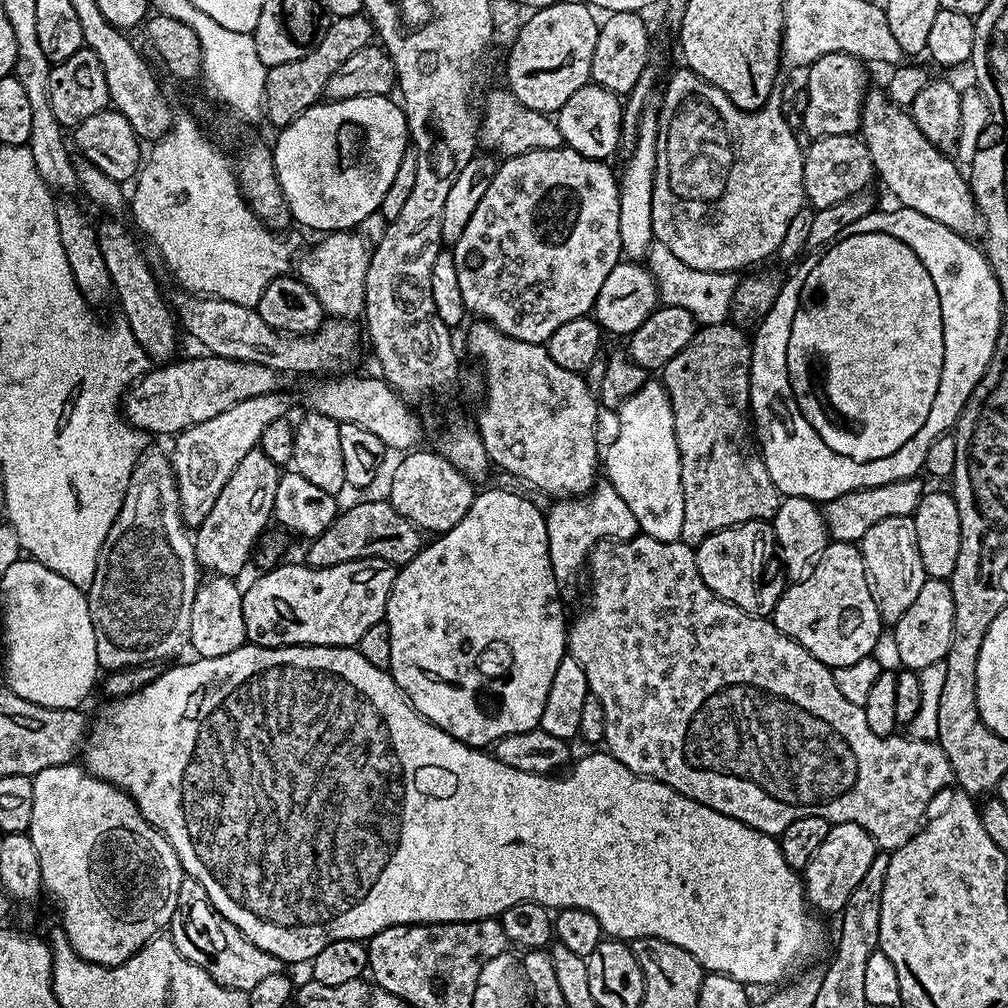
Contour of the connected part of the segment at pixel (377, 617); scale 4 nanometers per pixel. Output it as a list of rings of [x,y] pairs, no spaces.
[[[362,558],[329,568],[309,568],[304,562],[284,562],[277,567],[269,568],[242,592],[242,614],[246,622],[248,640],[263,648],[286,648],[290,644],[331,648],[350,648],[359,645],[362,634],[366,634],[370,626],[385,619],[397,571],[397,565],[382,558]]]

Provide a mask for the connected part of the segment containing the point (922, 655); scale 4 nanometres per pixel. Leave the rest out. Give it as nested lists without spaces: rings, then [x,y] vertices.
[[[925,579],[918,598],[898,618],[894,626],[896,632],[896,656],[905,669],[919,670],[934,666],[934,662],[945,660],[950,650],[950,638],[954,638],[954,594],[947,580]]]

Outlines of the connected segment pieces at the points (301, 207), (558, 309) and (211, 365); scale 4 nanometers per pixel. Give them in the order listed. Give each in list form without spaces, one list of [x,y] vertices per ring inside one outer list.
[[[317,102],[308,108],[294,122],[279,129],[275,133],[276,144],[271,145],[276,177],[282,186],[282,194],[288,203],[288,215],[293,221],[296,220],[304,228],[313,228],[316,234],[327,234],[329,232],[347,232],[355,229],[363,222],[364,218],[380,211],[382,198],[386,198],[386,190],[390,190],[390,182],[394,182],[394,174],[398,174],[398,166],[402,162],[404,153],[410,148],[410,133],[408,130],[408,119],[404,117],[403,107],[399,103],[384,104],[388,102]]]
[[[561,146],[550,150],[530,150],[517,156],[507,157],[497,167],[494,178],[490,182],[486,194],[482,194],[482,202],[470,214],[470,222],[466,222],[466,230],[462,230],[462,238],[451,245],[454,258],[454,270],[458,270],[458,286],[462,289],[462,302],[473,317],[487,320],[498,330],[502,330],[510,338],[518,338],[522,342],[544,344],[558,326],[566,326],[566,322],[574,322],[574,318],[589,315],[595,309],[598,290],[602,290],[602,282],[606,282],[606,274],[621,263],[620,235],[618,234],[618,214],[620,213],[620,186],[617,175],[611,172],[605,161],[586,158],[578,154],[578,150]]]
[[[211,354],[199,355],[193,360],[177,359],[145,372],[124,394],[124,419],[145,434],[172,438],[198,422],[222,414],[222,410],[230,410],[238,402],[246,402],[246,398],[277,391],[278,373],[272,368]]]

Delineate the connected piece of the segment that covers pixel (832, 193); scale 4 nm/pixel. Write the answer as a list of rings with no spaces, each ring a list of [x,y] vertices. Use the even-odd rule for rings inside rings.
[[[859,135],[815,138],[804,148],[804,195],[813,209],[829,208],[855,192],[865,191],[876,176],[870,150]]]

